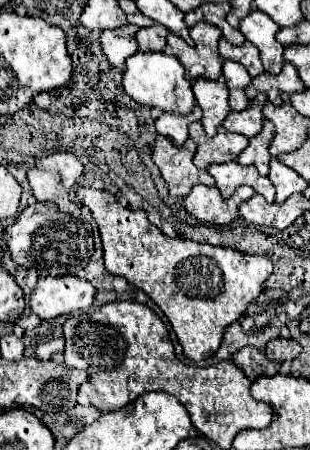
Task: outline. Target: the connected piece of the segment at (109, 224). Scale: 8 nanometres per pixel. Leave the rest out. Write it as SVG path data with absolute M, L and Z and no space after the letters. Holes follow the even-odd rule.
M80 188L78 198L90 208L104 246L104 264L112 276L126 278L144 290L170 320L184 356L200 362L212 356L228 324L236 322L248 304L260 296L264 280L272 274L266 256L248 256L232 248L198 244L186 238L168 238L148 222L144 210L120 206L106 190ZM204 256L204 260L188 260Z

